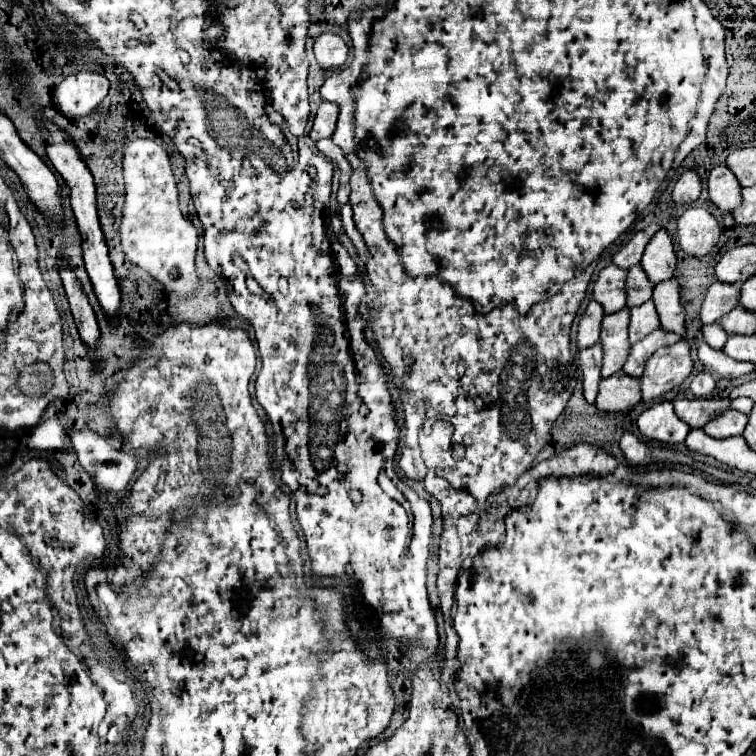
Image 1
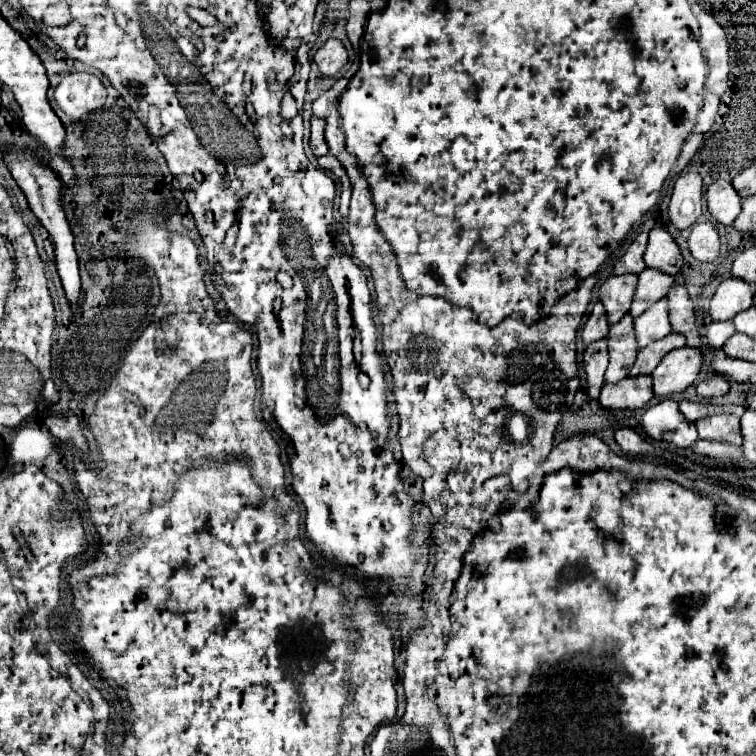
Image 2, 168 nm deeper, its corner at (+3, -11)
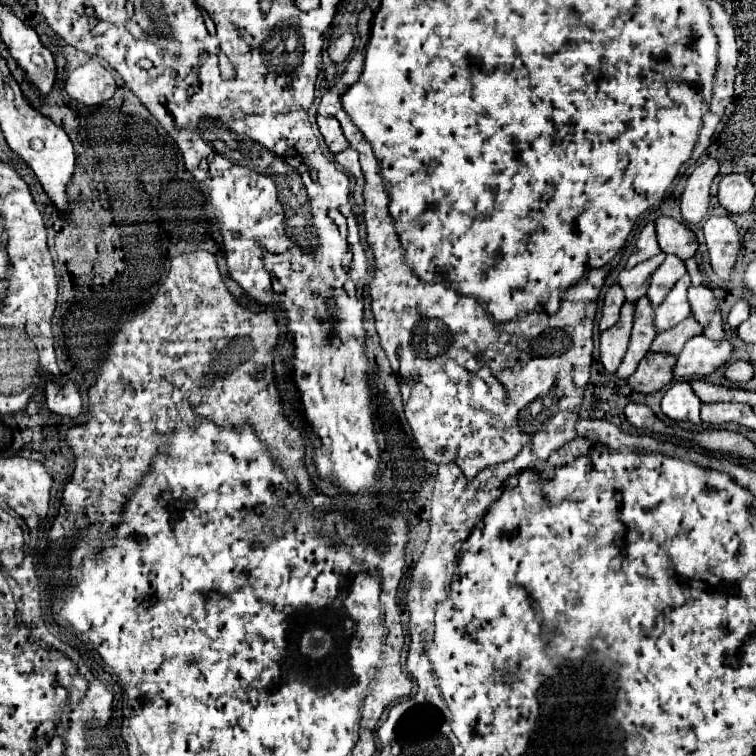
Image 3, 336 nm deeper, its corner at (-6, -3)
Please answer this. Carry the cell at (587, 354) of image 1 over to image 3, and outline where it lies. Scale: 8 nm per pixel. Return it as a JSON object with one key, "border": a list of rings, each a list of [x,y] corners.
{"border":[[[625,302],[621,308],[619,322],[613,328],[601,332],[601,358],[599,360],[607,374],[615,374],[617,366],[621,364],[627,352],[631,326],[633,326],[633,304]]]}

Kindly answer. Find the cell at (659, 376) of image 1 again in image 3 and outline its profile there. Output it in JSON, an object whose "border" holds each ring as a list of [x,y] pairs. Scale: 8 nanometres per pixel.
{"border":[[[703,334],[693,336],[677,356],[673,376],[675,380],[703,378],[717,370],[731,358],[733,346],[727,340],[709,340]]]}

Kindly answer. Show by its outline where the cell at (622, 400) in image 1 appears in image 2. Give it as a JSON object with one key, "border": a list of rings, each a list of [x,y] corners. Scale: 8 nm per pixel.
{"border":[[[640,374],[640,376],[634,376],[634,378],[628,376],[624,380],[616,382],[616,384],[606,382],[598,400],[604,408],[636,410],[636,408],[642,408],[644,404],[648,404],[652,398],[654,398],[652,376]]]}

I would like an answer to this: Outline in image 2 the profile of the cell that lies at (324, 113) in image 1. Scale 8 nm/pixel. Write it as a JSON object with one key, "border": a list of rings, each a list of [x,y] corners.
{"border":[[[310,118],[310,128],[312,128],[312,136],[310,136],[310,148],[316,156],[324,156],[328,154],[328,144],[324,140],[324,120],[320,118]]]}

